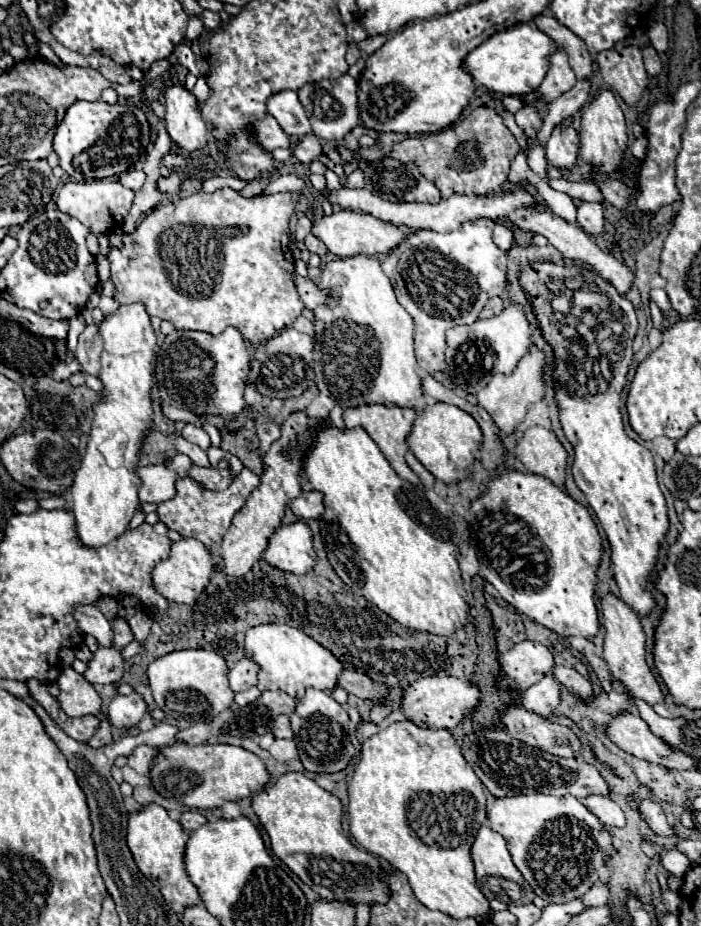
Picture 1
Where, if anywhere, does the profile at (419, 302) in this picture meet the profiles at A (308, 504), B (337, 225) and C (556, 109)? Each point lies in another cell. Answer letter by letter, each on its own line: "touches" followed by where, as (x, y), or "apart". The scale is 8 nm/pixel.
A: apart
B: touches (396, 246)
C: apart

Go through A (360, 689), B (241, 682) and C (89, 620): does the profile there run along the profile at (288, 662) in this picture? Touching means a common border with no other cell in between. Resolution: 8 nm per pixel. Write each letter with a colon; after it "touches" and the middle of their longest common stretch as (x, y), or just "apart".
A: touches (337, 677)
B: touches (256, 665)
C: apart

